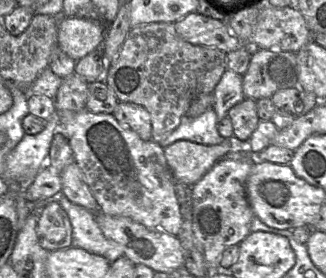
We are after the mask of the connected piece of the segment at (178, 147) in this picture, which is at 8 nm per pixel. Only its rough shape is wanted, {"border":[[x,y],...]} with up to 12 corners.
{"border":[[234,135],[220,145],[178,140],[164,149],[174,178],[193,186],[230,152],[251,153]]}

